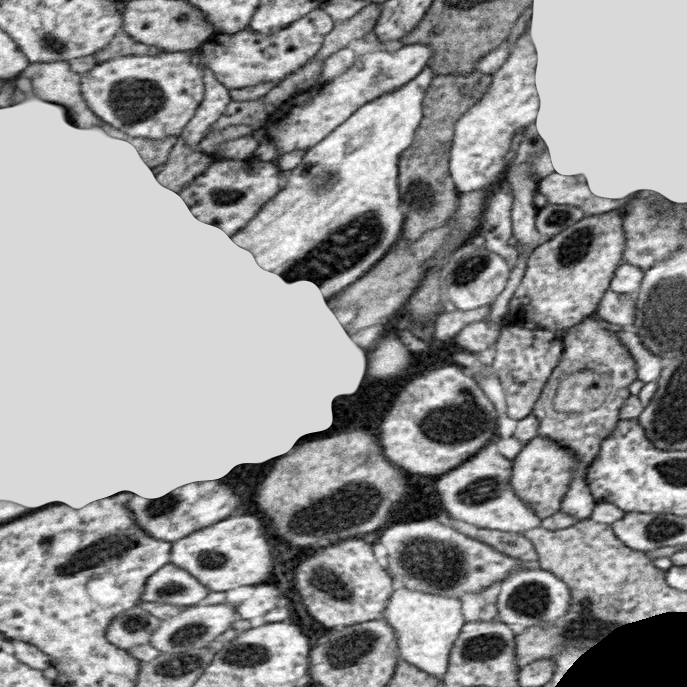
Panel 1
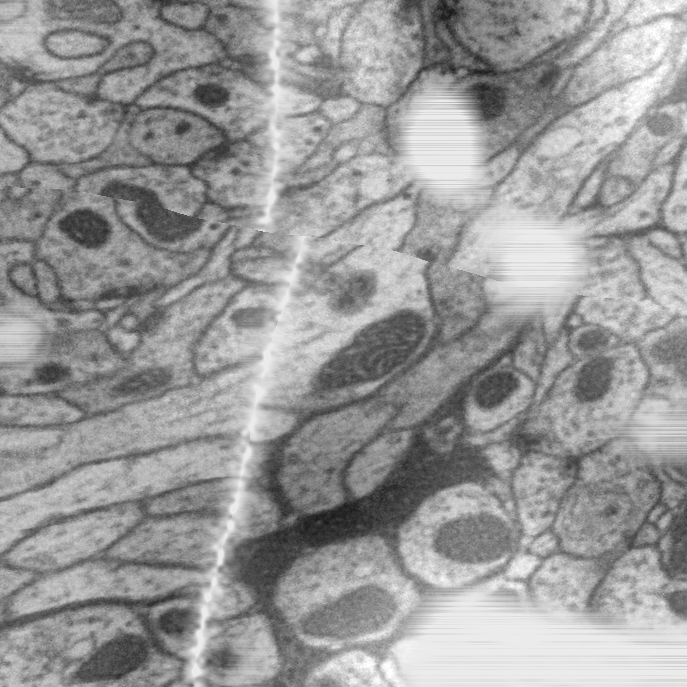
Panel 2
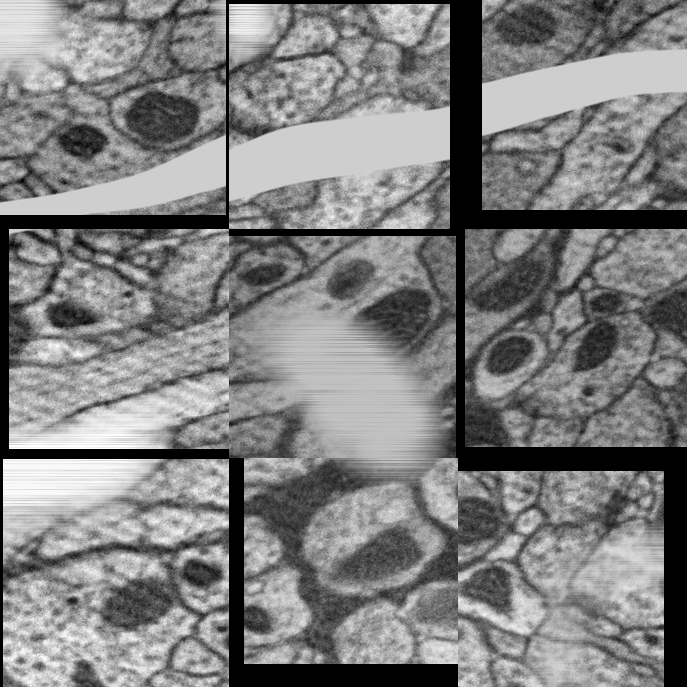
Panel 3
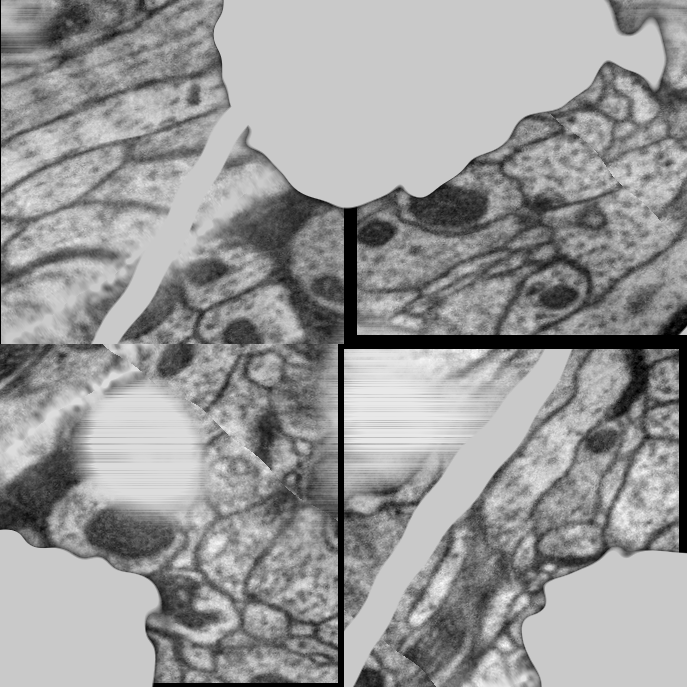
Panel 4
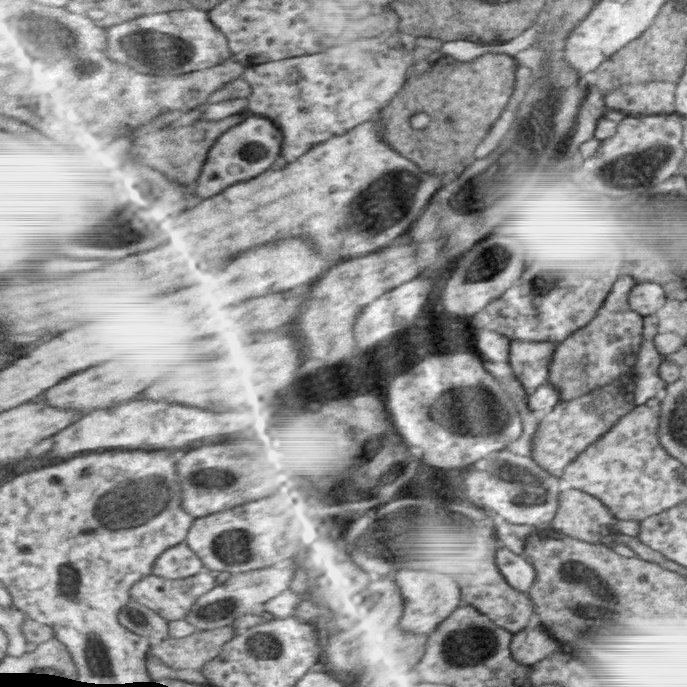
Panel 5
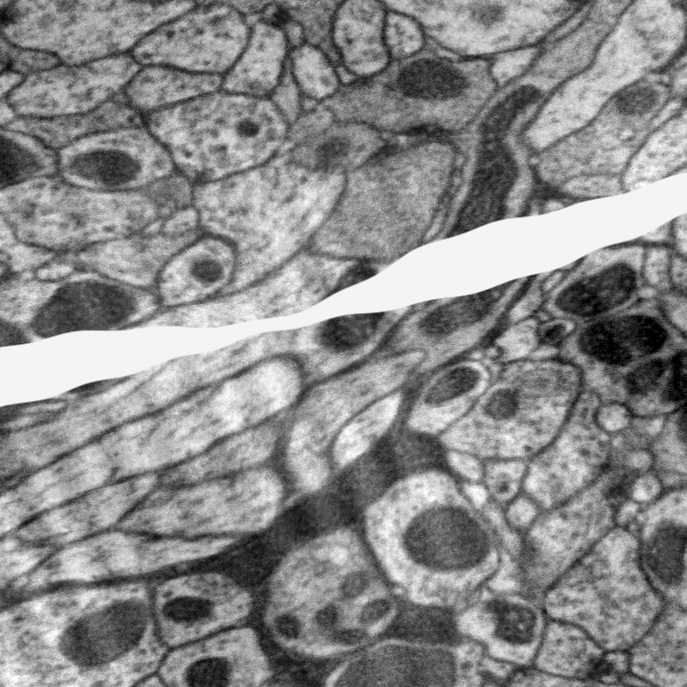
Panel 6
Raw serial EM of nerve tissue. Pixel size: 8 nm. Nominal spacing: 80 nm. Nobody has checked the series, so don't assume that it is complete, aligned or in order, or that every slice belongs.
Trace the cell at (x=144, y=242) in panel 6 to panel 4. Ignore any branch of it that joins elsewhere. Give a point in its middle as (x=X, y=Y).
(x=477, y=310)

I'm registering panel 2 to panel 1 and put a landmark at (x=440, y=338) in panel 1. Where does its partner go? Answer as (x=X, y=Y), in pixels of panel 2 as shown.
(x=459, y=452)

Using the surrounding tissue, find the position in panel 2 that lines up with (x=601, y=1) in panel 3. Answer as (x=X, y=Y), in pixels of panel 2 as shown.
(x=548, y=81)

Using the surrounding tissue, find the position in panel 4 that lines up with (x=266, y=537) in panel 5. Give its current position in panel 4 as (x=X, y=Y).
(x=277, y=320)

